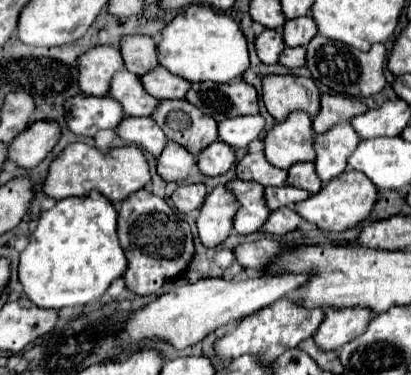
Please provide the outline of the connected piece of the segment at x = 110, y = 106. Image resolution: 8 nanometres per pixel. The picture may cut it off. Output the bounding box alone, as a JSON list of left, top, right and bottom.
[65,93,125,137]

